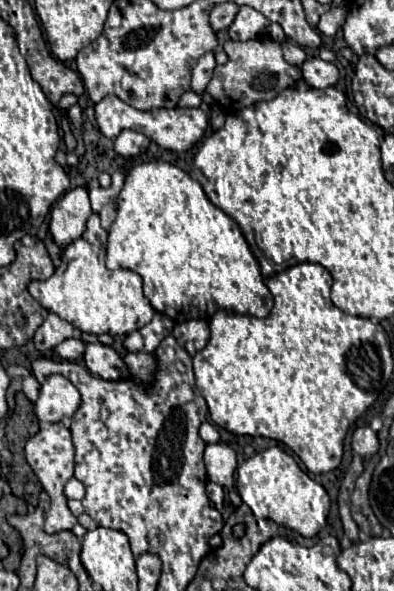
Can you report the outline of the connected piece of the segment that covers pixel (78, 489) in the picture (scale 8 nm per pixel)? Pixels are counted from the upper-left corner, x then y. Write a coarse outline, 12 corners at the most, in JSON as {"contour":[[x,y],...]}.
{"contour":[[75,477],[66,483],[67,499],[82,500],[85,486]]}

